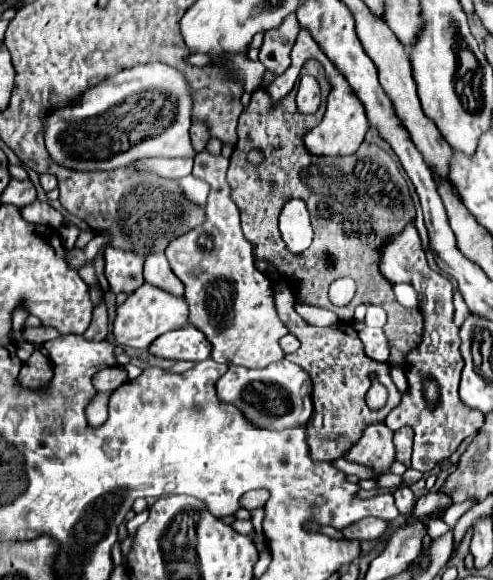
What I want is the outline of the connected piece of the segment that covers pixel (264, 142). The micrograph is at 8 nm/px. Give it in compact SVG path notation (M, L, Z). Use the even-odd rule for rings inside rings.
M316 60L306 62L306 74L320 78L324 98L316 114L302 114L294 108L294 90L280 102L272 102L266 90L256 90L248 108L244 108L240 116L238 142L230 158L228 182L232 186L232 200L240 208L244 238L256 244L260 258L276 264L280 276L288 276L298 282L298 296L306 304L330 308L344 322L354 316L354 308L358 304L382 306L388 314L386 336L392 348L390 364L404 366L404 354L420 342L422 314L420 310L400 306L394 298L392 284L386 282L378 270L378 246L386 236L398 232L404 224L414 220L414 204L406 180L402 178L396 162L376 144L364 142L356 154L344 158L308 154L302 138L318 124L318 118L324 116L330 84L324 76L324 66ZM250 150L260 150L264 154L264 162L252 166L246 158ZM284 194L296 194L308 204L316 232L312 246L300 254L292 254L286 248L278 230L278 214L286 202ZM324 256L330 256L332 264L324 262ZM352 256L356 256L358 290L348 306L336 308L328 300L328 286L332 280L348 276L348 260Z

